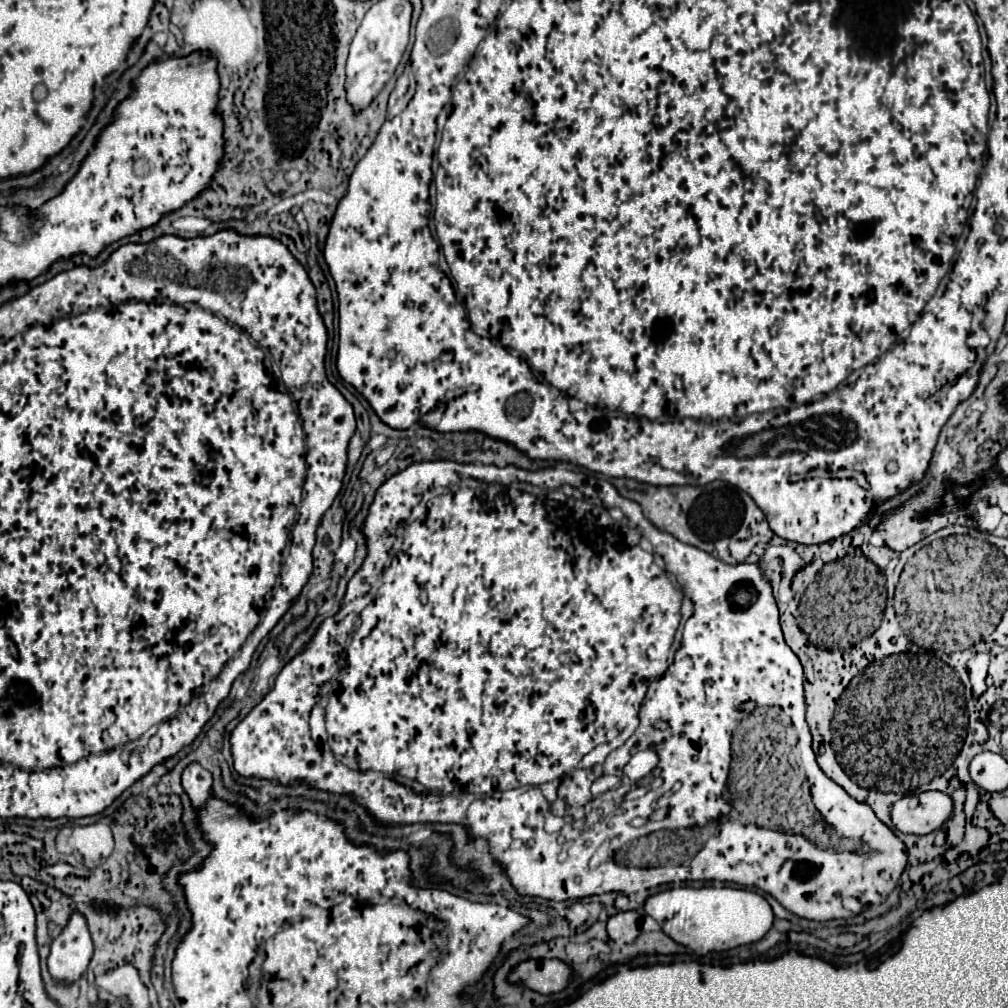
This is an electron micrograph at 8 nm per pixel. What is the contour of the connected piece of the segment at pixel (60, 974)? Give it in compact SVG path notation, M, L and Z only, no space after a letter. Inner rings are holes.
M74 913L64 931L52 941L48 971L58 983L78 981L92 959L92 937L80 913Z

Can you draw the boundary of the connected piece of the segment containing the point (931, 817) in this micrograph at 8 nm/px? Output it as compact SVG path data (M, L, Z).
M926 791L902 797L892 807L892 821L898 831L912 835L928 835L940 829L954 811L952 797L942 791Z

